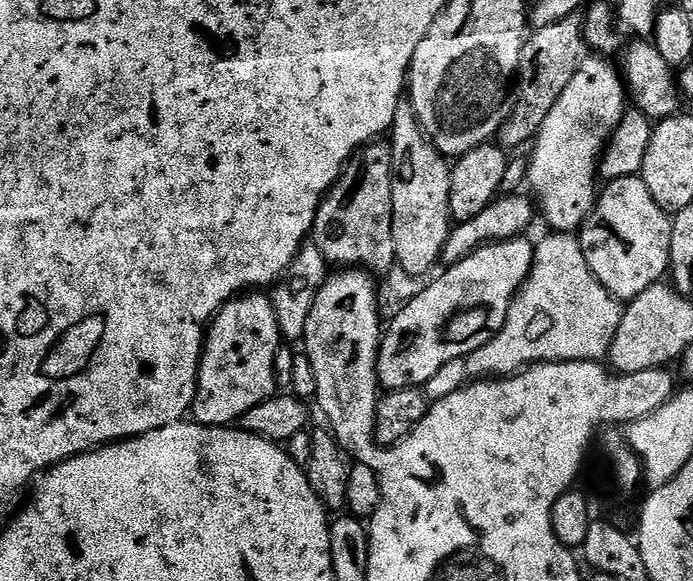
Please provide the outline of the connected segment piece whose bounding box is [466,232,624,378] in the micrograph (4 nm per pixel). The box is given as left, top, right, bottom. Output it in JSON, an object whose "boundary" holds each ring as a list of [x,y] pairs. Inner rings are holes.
{"boundary":[[[552,232],[548,234],[548,237],[541,244],[537,243],[535,245],[532,253],[532,269],[526,278],[524,287],[517,292],[516,297],[512,300],[512,305],[506,314],[506,322],[502,326],[502,330],[498,330],[498,334],[494,338],[490,338],[490,342],[486,342],[486,346],[478,346],[478,350],[474,350],[466,357],[468,361],[468,375],[472,378],[507,378],[533,364],[552,364],[555,360],[558,362],[574,362],[575,360],[603,361],[614,342],[614,334],[618,334],[618,324],[622,322],[623,313],[624,308],[621,301],[615,300],[604,289],[602,282],[598,282],[598,278],[594,278],[590,266],[586,266],[586,258],[580,249],[579,239],[575,235],[566,232]]]}

